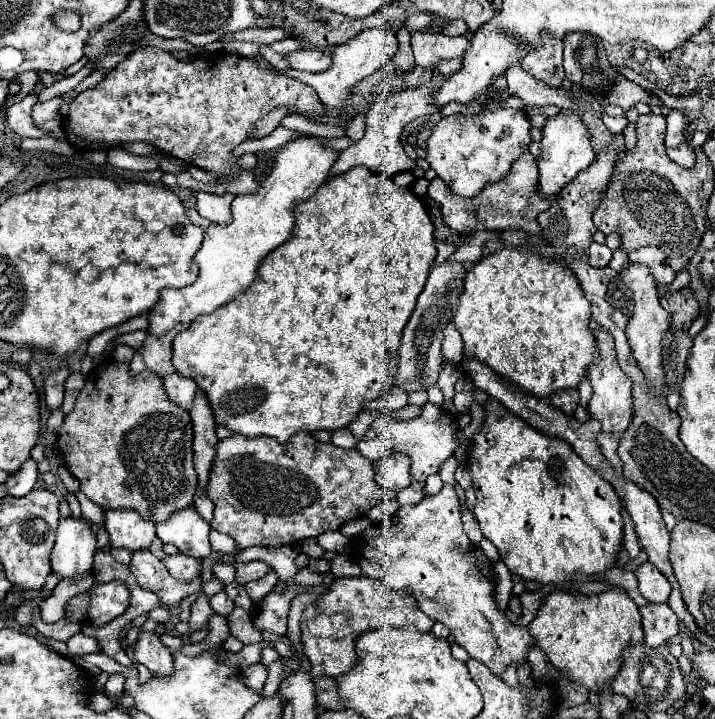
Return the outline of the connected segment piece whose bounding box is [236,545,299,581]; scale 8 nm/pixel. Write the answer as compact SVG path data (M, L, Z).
M291 545L278 548L250 547L236 553L236 563L263 560L277 573L281 581L287 581L298 571L295 565L298 554L296 548Z

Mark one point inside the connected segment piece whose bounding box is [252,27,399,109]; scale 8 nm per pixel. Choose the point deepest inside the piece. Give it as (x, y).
(365, 54)

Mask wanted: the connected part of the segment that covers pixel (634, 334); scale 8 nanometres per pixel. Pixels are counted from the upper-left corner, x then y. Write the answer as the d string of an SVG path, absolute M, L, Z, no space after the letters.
M628 263L622 271L620 271L622 283L632 291L632 299L634 299L634 311L632 317L624 329L626 339L632 347L632 353L648 381L648 385L652 389L662 389L664 387L664 373L662 373L662 337L666 333L666 329L670 329L670 315L668 311L664 311L660 307L660 295L658 295L658 283L654 279L654 275L650 273L650 269L646 265L640 263Z

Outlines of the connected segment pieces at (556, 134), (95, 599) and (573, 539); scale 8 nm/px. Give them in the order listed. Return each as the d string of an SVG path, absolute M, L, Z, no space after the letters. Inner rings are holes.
M570 111L570 113L558 113L556 117L548 119L546 125L542 127L544 131L544 139L540 143L540 159L538 159L538 169L540 169L540 193L544 197L552 197L558 195L570 181L574 175L578 175L582 169L590 167L590 163L596 159L594 149L590 145L590 133L588 127L582 125L584 121L580 119L578 111Z
M122 581L94 585L90 591L86 621L100 627L108 625L110 621L126 613L130 605L128 599L130 599L130 591Z
M488 399L484 409L486 419L472 435L468 471L476 491L474 515L480 521L484 537L496 545L500 559L522 579L554 583L562 589L572 589L574 583L588 581L590 575L610 569L616 563L616 553L622 545L624 525L620 499L614 487L606 483L596 469L586 465L568 441L548 437L546 433L530 427L496 399Z

